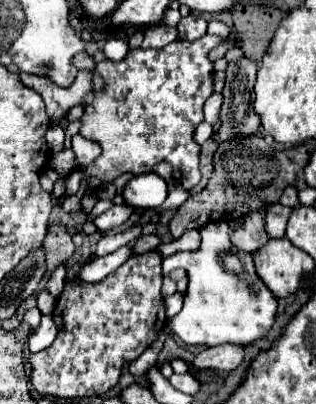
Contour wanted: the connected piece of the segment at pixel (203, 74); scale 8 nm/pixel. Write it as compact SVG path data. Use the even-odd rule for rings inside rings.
M232 31L230 37L214 37L214 35L204 35L196 41L180 41L176 39L174 43L162 47L162 49L134 49L128 51L126 59L120 63L114 61L102 61L96 65L96 73L104 79L104 87L100 91L94 91L94 99L90 103L84 103L84 117L82 117L82 127L80 135L98 143L102 147L102 155L90 163L88 167L74 169L66 177L66 193L58 199L64 203L66 197L74 195L82 183L86 185L86 191L98 193L100 187L110 185L114 179L118 179L122 173L132 173L132 175L142 175L150 173L152 167L160 161L166 161L172 165L172 177L184 185L184 189L192 189L200 183L200 169L198 169L198 159L200 159L200 145L194 139L196 127L204 121L202 105L204 101L212 95L212 75L214 75L214 63L208 59L208 53L218 47L224 41L238 41L240 33Z

